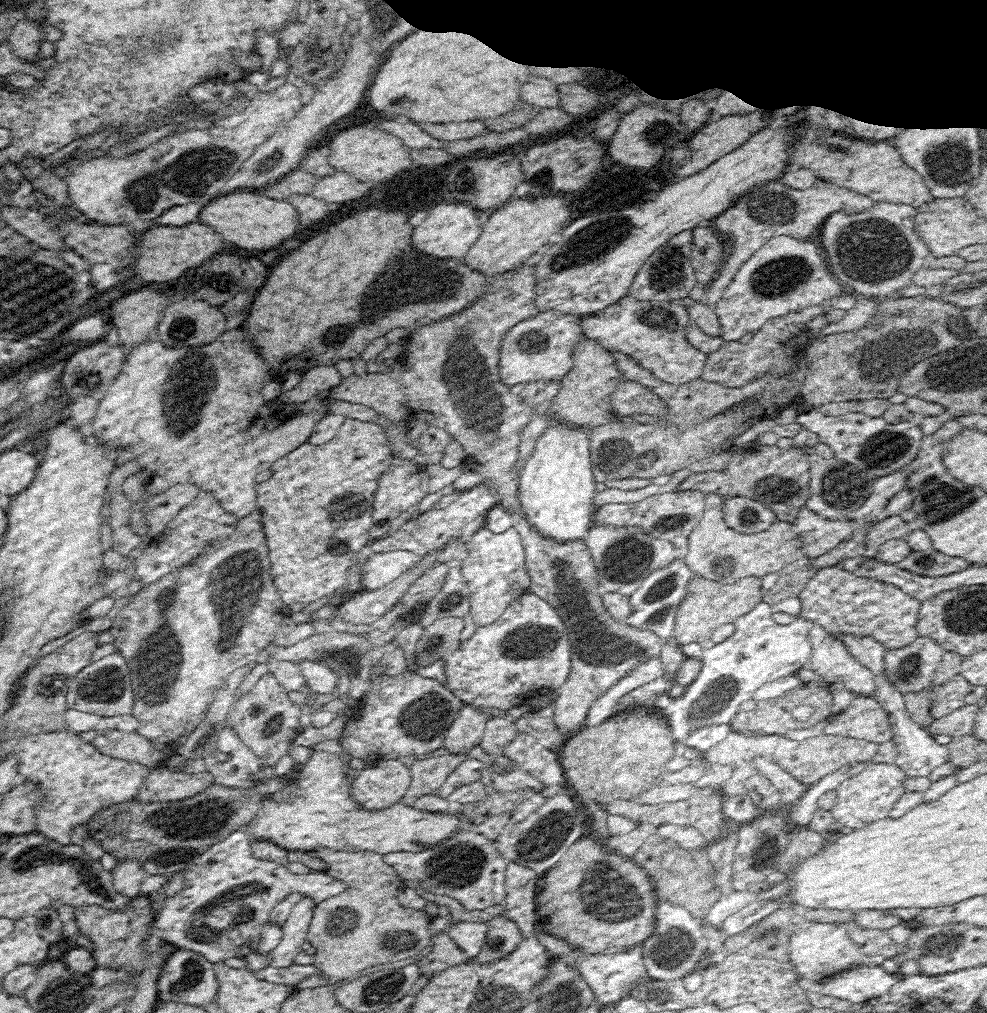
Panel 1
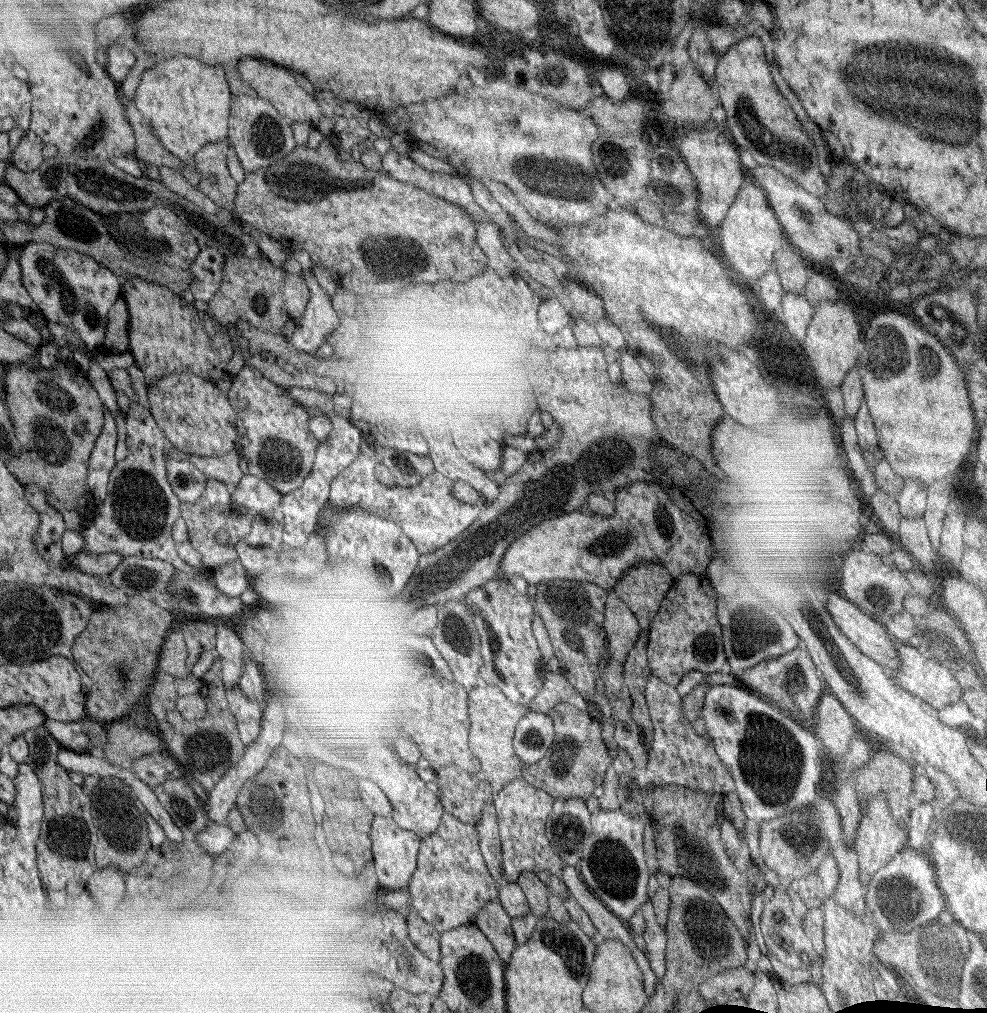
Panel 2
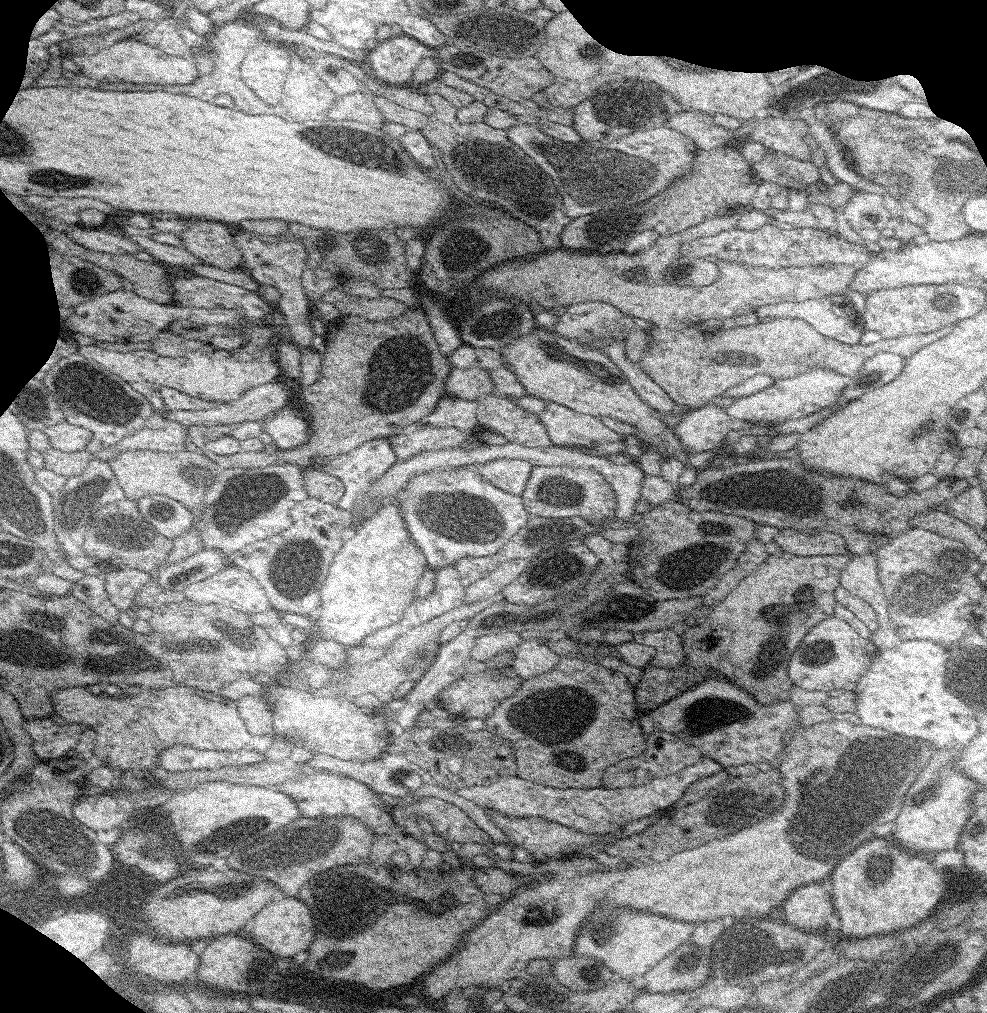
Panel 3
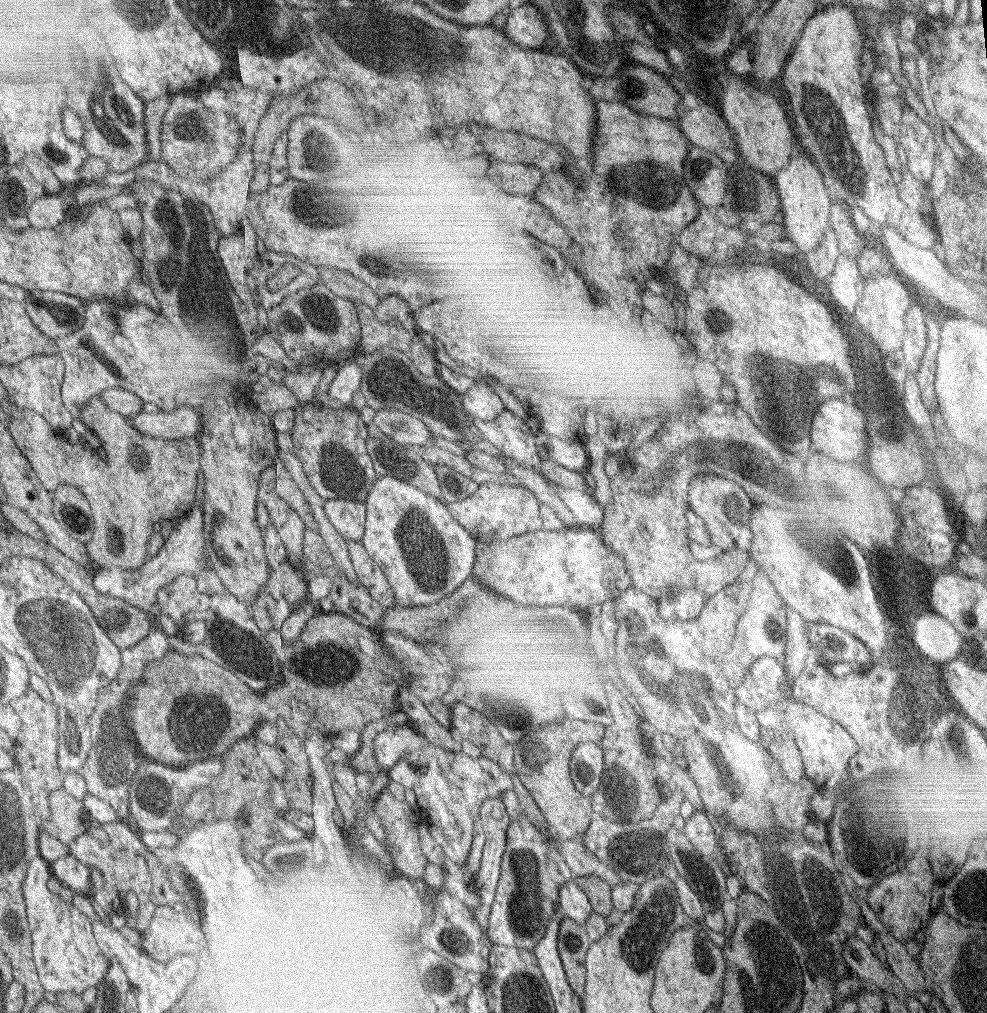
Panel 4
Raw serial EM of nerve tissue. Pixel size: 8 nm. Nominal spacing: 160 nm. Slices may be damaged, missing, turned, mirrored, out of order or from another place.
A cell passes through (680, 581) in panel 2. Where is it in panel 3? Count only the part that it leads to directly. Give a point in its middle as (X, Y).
(177, 758)

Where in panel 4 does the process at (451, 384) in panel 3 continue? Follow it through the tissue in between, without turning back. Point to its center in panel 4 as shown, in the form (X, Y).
(285, 580)

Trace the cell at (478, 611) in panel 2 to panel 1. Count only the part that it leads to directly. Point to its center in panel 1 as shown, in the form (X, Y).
(672, 516)

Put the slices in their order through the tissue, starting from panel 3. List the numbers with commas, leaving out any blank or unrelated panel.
3, 4, 1, 2

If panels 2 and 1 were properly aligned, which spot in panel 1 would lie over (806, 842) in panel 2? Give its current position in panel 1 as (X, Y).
(880, 258)

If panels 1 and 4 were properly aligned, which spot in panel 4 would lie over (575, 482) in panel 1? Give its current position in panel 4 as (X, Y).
(591, 583)

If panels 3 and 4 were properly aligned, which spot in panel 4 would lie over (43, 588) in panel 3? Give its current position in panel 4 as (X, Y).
(717, 834)

